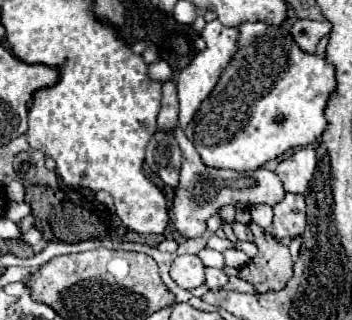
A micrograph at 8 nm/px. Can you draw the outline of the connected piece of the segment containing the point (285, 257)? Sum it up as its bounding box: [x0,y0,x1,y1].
[239,224,293,294]

